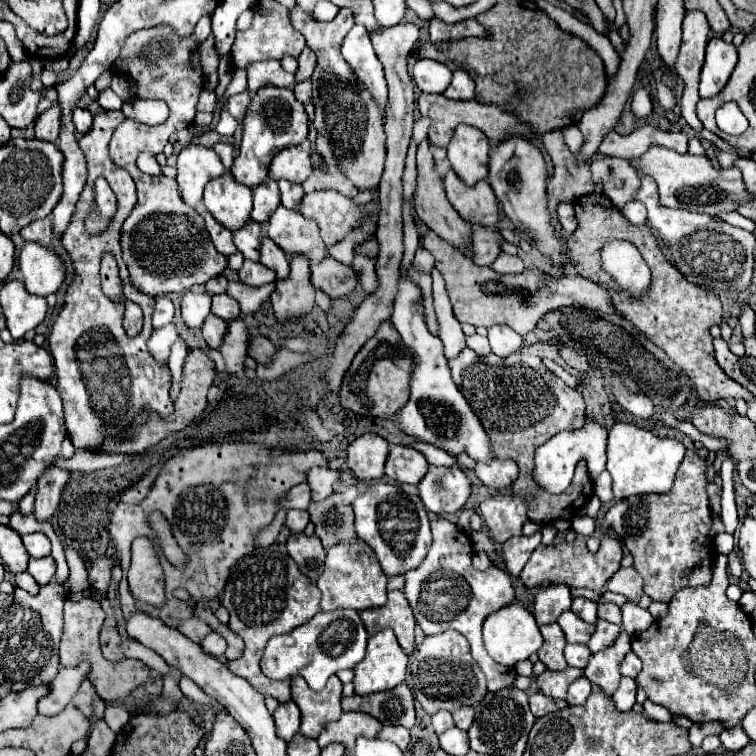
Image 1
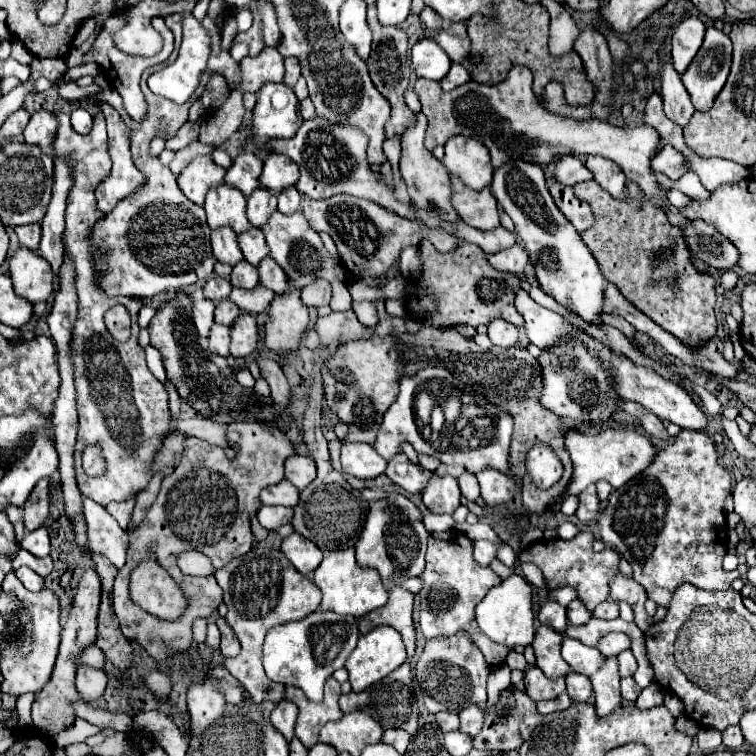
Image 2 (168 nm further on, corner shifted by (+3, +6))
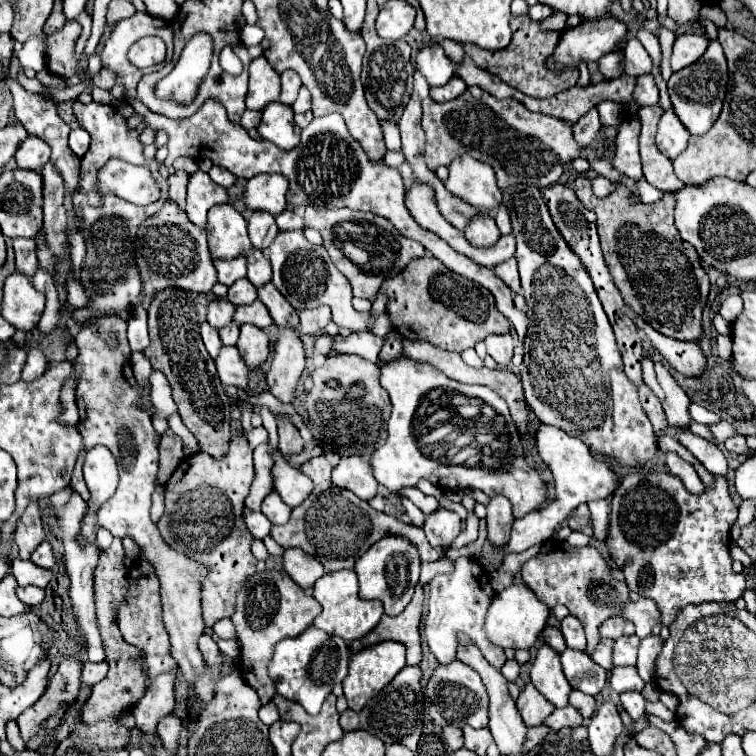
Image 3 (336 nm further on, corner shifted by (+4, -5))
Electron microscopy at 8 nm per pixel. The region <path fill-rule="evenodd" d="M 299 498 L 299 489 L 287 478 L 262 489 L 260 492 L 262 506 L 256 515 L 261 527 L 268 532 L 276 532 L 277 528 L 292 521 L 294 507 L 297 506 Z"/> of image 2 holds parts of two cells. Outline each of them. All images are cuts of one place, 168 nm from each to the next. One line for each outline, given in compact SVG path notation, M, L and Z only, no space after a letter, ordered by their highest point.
M287 478L276 485L265 487L260 492L262 506L284 505L294 508L297 506L299 498L299 489L295 485L292 485Z
M284 505L261 506L256 516L261 527L268 532L276 532L277 528L292 521L294 508Z

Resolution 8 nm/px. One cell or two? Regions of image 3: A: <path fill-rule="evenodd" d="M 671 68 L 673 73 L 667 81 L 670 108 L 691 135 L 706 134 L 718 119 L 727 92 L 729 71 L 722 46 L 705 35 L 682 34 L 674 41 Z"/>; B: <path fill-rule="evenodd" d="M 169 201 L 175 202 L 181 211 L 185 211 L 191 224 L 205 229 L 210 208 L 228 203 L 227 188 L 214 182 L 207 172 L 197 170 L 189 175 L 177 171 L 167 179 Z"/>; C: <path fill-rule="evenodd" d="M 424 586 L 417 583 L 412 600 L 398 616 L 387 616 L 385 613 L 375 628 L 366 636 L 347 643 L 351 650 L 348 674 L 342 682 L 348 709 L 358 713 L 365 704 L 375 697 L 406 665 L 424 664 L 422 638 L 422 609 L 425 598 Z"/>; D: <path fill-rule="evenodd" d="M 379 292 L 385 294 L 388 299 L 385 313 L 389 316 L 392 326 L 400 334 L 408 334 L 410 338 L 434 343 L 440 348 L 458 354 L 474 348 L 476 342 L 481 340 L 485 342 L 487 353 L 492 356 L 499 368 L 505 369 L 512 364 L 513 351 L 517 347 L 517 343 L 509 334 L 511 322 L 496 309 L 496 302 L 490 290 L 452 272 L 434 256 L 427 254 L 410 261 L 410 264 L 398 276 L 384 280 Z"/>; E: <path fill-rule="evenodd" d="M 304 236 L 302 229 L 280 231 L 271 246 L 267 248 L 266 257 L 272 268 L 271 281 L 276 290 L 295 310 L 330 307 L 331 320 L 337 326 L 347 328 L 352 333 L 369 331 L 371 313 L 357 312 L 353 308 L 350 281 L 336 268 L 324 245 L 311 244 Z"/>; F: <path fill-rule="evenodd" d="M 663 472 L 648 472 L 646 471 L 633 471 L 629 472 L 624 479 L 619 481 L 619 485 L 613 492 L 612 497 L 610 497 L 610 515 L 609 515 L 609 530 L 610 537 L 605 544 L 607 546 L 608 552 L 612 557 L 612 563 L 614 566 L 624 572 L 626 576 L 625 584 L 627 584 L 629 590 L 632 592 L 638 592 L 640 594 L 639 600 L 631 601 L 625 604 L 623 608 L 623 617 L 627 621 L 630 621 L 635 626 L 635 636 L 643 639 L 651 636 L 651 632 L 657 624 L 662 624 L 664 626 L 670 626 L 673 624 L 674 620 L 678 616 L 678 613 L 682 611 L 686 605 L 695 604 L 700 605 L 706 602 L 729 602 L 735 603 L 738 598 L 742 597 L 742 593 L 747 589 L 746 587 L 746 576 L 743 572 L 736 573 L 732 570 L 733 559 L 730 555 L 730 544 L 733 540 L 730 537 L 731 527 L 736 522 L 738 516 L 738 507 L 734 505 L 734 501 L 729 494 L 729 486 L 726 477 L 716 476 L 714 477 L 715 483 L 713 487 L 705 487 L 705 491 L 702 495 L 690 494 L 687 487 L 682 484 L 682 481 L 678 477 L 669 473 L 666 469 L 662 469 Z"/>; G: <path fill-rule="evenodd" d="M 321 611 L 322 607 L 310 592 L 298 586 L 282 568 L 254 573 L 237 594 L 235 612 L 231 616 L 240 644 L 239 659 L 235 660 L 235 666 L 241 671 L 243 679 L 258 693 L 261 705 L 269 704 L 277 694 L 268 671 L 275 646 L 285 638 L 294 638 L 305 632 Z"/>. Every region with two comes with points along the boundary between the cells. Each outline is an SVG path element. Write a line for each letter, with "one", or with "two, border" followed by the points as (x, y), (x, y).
A: two, border (709, 41), (707, 48), (696, 61), (673, 72)
B: two, border (189, 175), (185, 185), (185, 210)
C: two, border (351, 653), (378, 641), (392, 639), (398, 641), (405, 648), (407, 664)
D: two, border (508, 333), (490, 334), (482, 340)
E: one
F: two, border (641, 597), (650, 598), (657, 606), (661, 622)
G: one

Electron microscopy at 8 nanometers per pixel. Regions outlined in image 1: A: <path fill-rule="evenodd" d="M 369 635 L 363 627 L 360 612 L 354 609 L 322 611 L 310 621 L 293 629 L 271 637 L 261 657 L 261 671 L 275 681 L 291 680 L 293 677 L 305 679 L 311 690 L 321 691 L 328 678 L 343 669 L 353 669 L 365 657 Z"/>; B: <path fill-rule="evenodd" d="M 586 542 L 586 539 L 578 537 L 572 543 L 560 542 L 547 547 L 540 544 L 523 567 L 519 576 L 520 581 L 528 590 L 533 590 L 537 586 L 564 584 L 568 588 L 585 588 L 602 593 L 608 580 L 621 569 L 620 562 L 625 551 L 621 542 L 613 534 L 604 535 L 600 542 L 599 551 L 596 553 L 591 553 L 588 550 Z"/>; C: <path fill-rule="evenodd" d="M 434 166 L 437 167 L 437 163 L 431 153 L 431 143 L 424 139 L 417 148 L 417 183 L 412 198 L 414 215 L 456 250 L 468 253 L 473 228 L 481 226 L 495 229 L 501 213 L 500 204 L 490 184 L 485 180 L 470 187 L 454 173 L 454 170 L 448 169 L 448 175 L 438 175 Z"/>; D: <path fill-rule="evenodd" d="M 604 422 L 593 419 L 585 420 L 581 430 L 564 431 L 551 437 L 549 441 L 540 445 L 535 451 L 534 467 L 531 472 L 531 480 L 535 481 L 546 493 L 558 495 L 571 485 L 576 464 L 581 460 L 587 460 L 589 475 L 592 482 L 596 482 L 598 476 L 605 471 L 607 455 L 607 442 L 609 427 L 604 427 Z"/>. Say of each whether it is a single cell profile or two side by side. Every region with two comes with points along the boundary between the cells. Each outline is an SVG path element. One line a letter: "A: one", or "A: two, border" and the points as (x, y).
A: one
B: one
C: two, border (444, 175), (442, 180), (447, 200), (473, 227)
D: one

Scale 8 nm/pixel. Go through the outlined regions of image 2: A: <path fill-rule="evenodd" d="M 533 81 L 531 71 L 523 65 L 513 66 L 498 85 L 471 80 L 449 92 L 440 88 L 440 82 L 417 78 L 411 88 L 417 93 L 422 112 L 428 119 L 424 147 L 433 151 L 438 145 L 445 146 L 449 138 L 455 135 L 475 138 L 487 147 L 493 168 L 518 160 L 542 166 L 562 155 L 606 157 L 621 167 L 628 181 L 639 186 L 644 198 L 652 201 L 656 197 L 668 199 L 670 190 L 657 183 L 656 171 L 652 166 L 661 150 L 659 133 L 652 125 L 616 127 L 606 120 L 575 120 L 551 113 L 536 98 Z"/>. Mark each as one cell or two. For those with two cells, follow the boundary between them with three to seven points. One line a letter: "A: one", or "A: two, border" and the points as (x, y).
A: one

